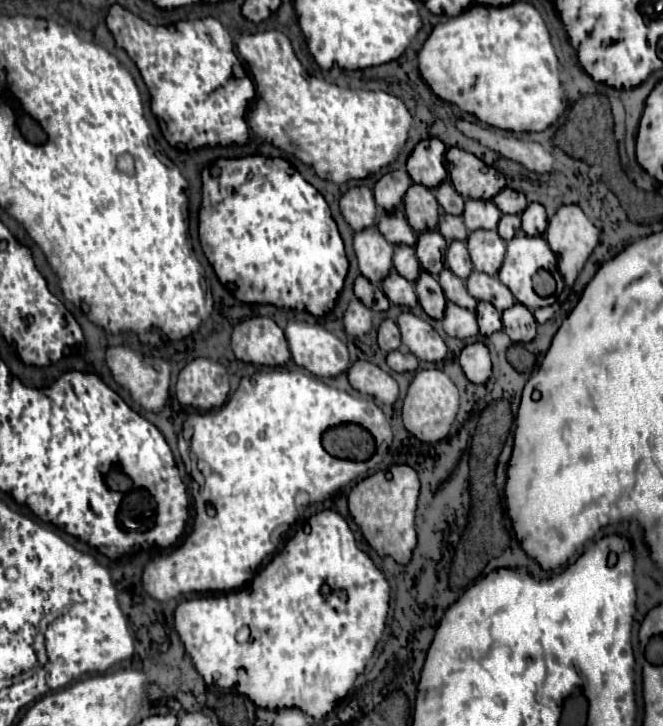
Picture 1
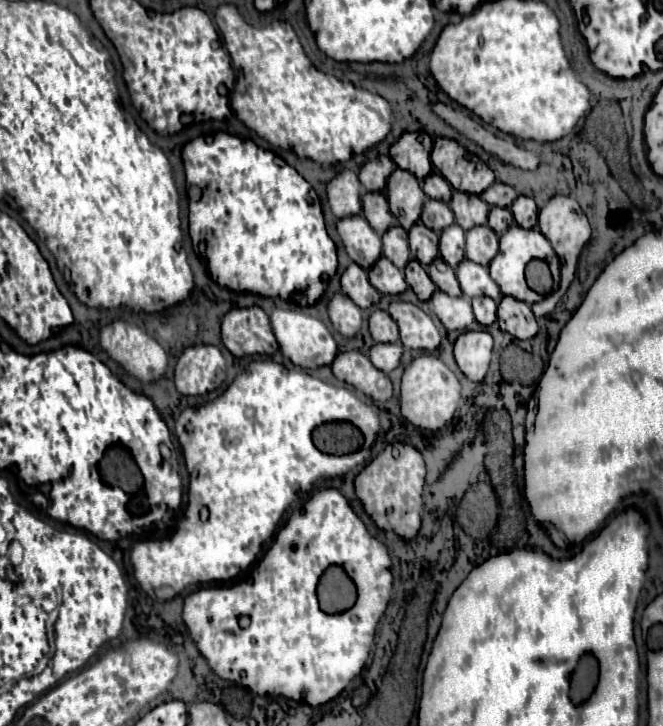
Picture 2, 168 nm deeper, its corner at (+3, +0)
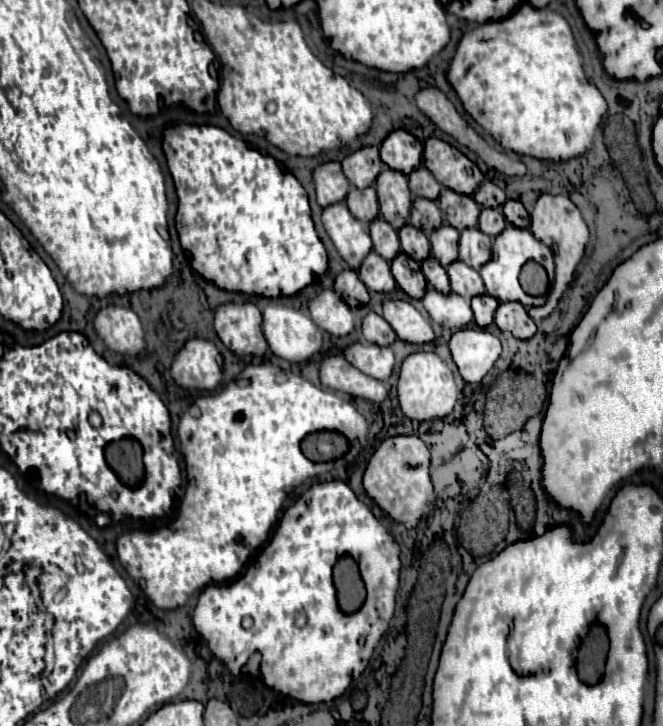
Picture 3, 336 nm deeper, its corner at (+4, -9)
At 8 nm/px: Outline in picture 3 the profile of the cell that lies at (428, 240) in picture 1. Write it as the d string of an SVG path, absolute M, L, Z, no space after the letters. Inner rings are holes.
M405 224L401 230L399 230L399 238L401 238L401 250L415 258L415 262L423 262L431 256L431 244L429 244L429 238L417 230L415 226L411 224Z

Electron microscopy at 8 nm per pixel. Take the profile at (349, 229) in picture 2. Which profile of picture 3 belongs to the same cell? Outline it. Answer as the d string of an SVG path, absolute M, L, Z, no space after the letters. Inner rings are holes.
M343 202L333 204L323 210L323 226L333 240L341 258L353 268L359 270L363 258L373 250L373 242L367 230L367 224L357 220Z

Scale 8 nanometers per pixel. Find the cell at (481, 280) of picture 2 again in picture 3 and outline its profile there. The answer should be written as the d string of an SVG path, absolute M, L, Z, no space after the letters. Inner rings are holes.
M457 260L447 268L449 280L451 280L451 292L459 294L461 298L467 298L467 302L475 296L485 294L485 286L483 280L479 276L477 270L473 270L471 266L467 266L465 262Z

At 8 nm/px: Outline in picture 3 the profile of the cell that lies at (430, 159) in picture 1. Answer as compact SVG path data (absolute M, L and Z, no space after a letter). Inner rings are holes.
M405 130L391 132L381 144L381 160L403 174L411 174L421 166L423 144Z

